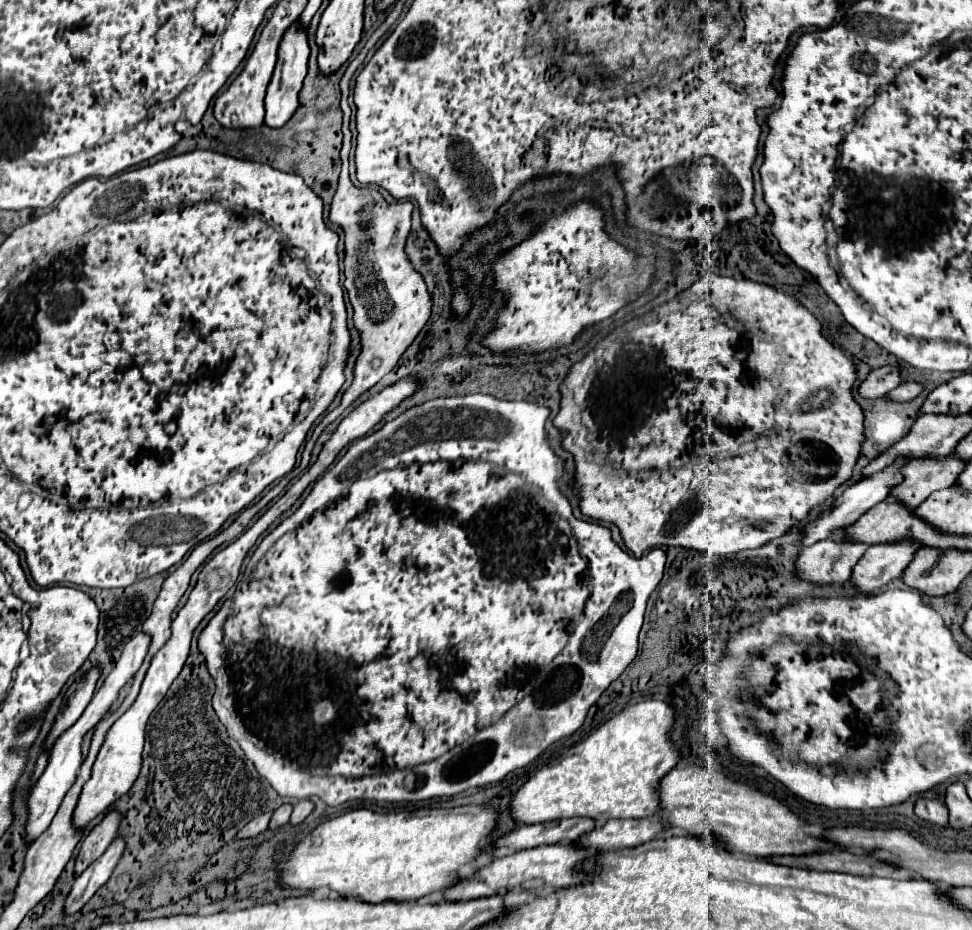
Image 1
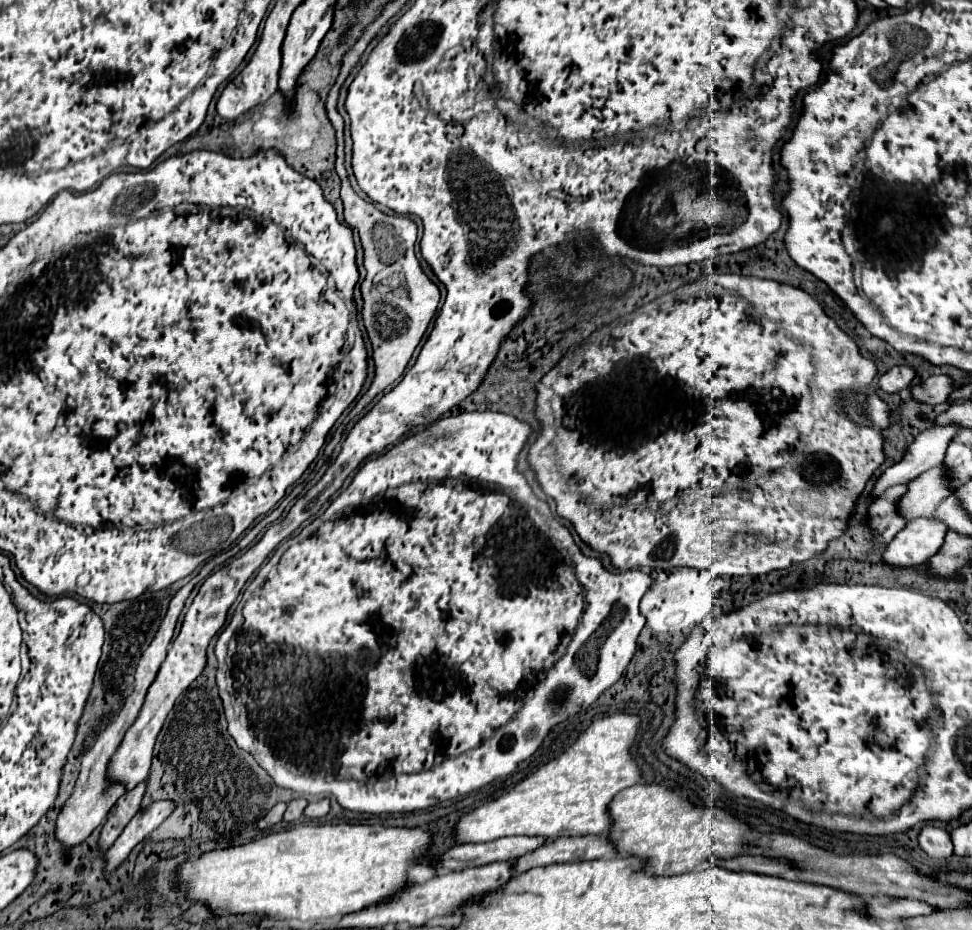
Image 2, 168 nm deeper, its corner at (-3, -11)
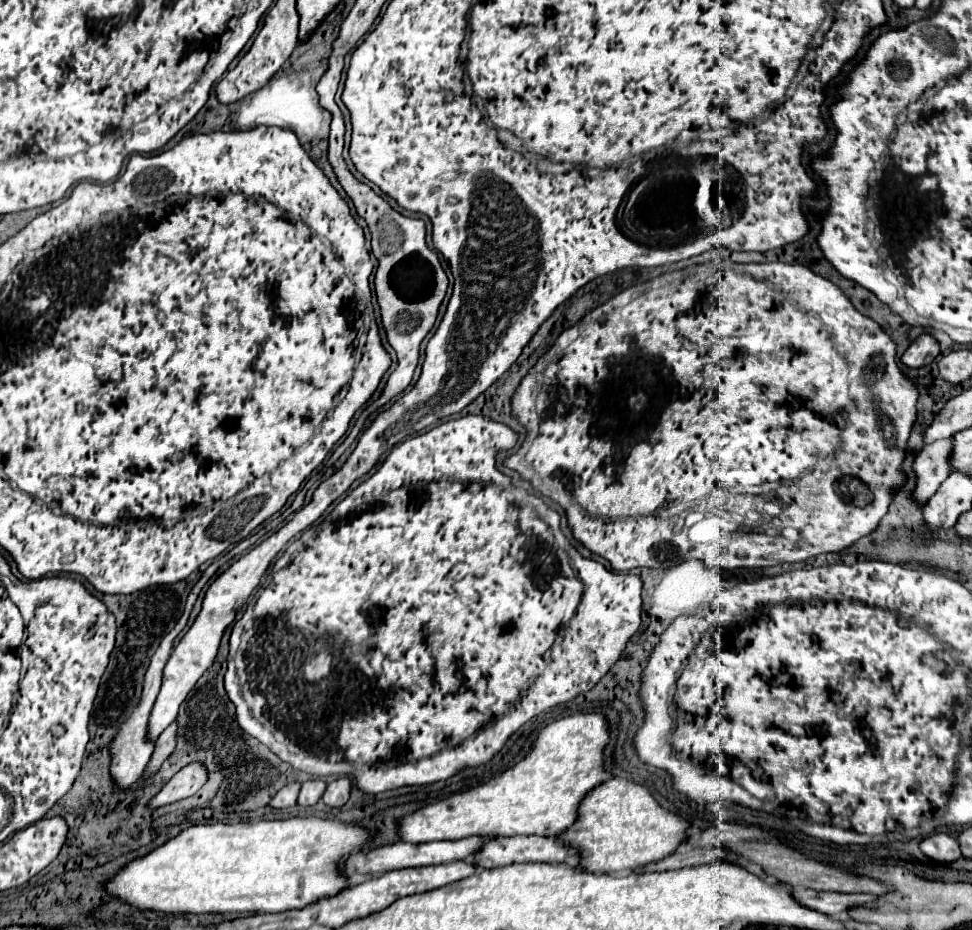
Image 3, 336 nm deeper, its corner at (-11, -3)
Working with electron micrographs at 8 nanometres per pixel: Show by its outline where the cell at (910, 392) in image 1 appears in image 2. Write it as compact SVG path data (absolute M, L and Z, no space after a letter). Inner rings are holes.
M932 375L912 387L912 397L922 403L944 403L954 391L954 381L948 375Z

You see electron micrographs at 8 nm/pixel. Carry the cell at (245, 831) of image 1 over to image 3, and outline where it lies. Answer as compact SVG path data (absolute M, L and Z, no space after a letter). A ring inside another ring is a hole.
M288 783L280 793L274 795L274 799L270 801L270 807L274 809L288 809L296 805L296 797L300 791L300 783Z

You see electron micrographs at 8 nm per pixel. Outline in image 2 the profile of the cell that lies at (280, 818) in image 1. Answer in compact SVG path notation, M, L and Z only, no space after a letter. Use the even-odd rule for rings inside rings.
M292 799L290 803L288 803L288 809L286 809L286 813L284 813L284 821L286 823L292 823L292 821L298 821L300 817L302 817L302 813L304 813L304 807L308 805L308 801L306 799Z

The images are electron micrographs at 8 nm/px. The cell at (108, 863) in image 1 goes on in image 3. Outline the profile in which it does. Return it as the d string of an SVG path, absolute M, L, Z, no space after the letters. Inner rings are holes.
M192 763L184 769L180 769L164 787L162 791L150 799L148 809L160 809L172 803L178 803L182 799L192 797L202 785L206 783L206 769L202 763Z

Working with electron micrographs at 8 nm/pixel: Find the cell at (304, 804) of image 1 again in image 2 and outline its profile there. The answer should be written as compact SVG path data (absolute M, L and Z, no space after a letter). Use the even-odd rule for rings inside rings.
M324 797L324 799L320 799L320 801L308 803L304 815L306 815L308 819L320 819L320 817L324 817L328 811L330 811L330 799Z

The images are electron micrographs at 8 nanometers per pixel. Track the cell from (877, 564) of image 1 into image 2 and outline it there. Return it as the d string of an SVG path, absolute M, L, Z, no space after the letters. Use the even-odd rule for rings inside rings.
M936 517L912 519L886 547L884 561L890 567L914 567L926 563L944 543L946 525Z

